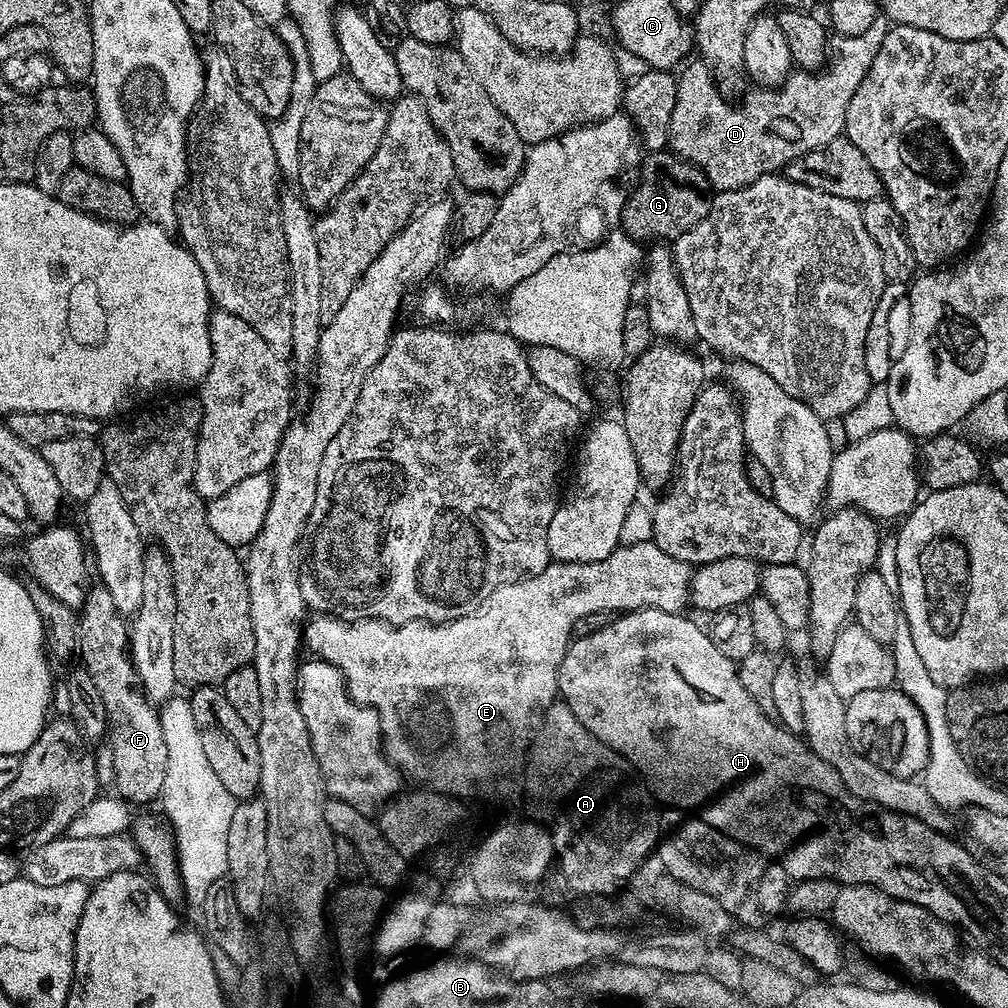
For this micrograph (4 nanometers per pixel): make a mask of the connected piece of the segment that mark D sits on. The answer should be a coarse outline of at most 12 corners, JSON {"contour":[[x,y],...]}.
{"contour":[[837,35],[826,70],[731,108],[683,65],[671,151],[716,192],[745,188],[842,135],[886,38]]}

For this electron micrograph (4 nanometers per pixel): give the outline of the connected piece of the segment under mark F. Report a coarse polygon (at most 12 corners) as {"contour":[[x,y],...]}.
{"contour":[[110,590],[78,609],[78,656],[109,724],[115,791],[155,801],[166,772],[157,705],[132,666]]}

